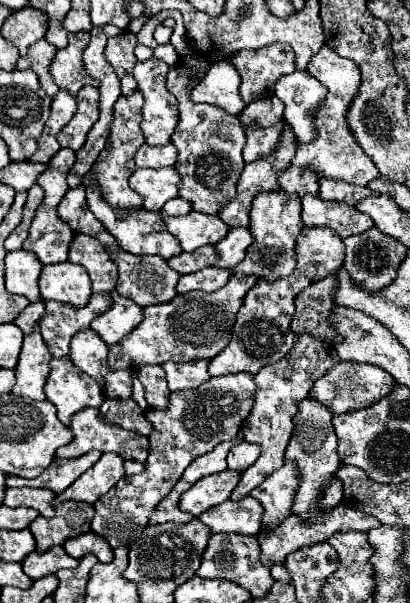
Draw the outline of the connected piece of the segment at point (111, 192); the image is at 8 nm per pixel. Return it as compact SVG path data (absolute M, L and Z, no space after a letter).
M136 90L130 96L120 96L114 104L114 120L110 124L110 136L106 142L106 148L100 152L96 164L92 166L92 170L84 176L82 186L86 188L98 188L102 192L102 198L116 210L142 210L142 196L138 196L130 184L128 178L134 174L136 164L134 164L134 154L136 150L144 144L144 136L140 130L140 122L142 122L142 94Z

